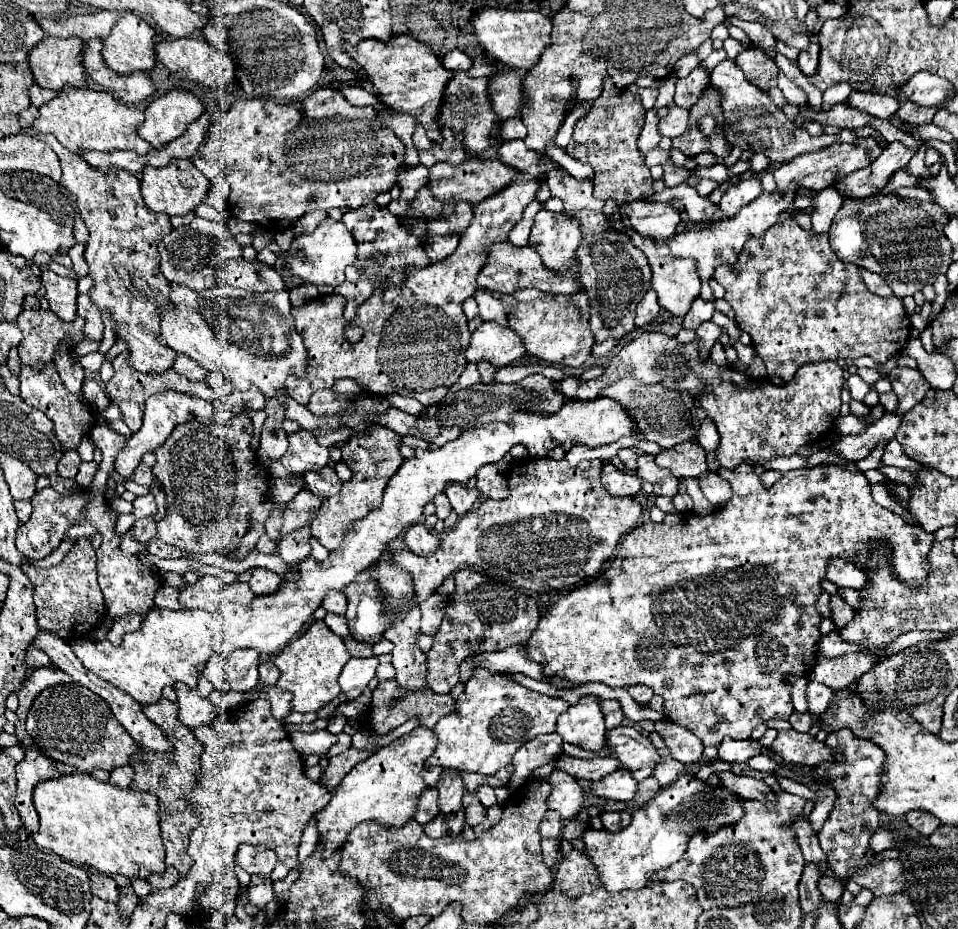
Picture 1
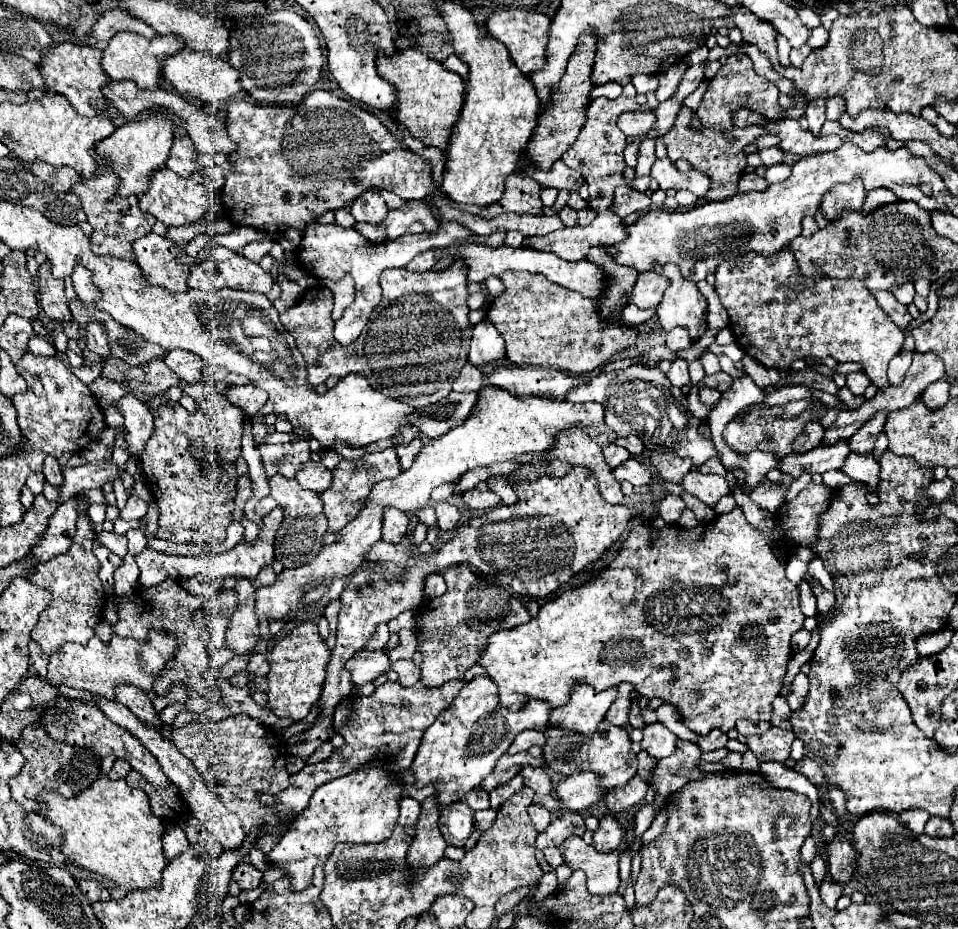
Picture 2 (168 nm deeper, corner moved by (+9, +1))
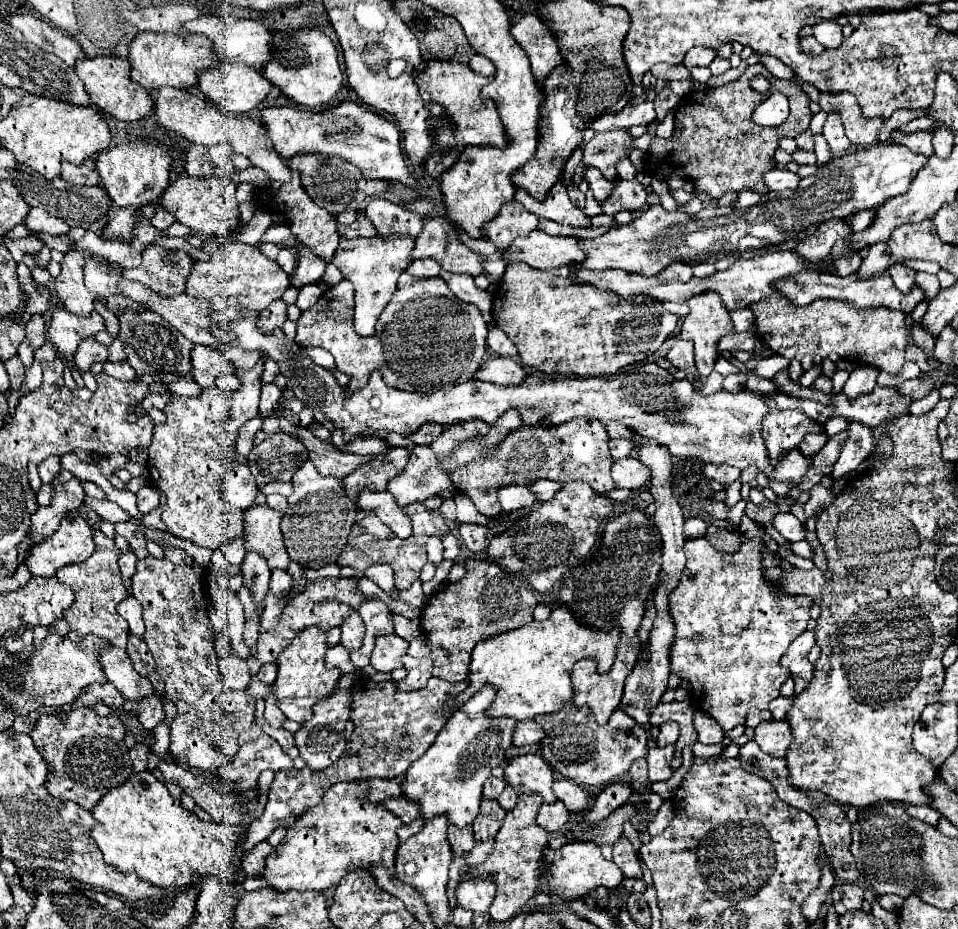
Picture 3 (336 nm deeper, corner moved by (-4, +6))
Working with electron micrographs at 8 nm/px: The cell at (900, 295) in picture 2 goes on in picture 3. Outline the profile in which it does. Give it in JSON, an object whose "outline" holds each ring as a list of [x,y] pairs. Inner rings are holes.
{"outline":[[[893,264],[893,266],[887,270],[887,274],[893,278],[893,282],[895,282],[895,286],[897,286],[899,290],[909,290],[909,286],[915,284],[915,270],[905,268],[903,264]]]}

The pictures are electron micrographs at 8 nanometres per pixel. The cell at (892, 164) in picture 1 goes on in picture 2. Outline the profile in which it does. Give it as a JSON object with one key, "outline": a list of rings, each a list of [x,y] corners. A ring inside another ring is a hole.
{"outline":[[[854,179],[848,185],[838,183],[822,197],[820,209],[826,219],[836,219],[836,215],[840,215],[840,211],[844,211],[844,209],[858,211],[862,207],[862,203],[866,201],[866,195],[868,195],[868,191],[864,191],[862,179]]]}

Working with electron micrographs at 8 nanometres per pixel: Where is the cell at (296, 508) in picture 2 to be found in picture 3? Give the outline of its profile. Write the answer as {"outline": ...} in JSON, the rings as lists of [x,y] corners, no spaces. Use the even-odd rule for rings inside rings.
{"outline":[[[311,460],[293,474],[293,494],[289,496],[289,508],[281,520],[281,534],[289,558],[307,568],[321,568],[333,564],[345,548],[351,526],[355,524],[357,506],[345,494],[343,480],[333,476],[321,476]]]}

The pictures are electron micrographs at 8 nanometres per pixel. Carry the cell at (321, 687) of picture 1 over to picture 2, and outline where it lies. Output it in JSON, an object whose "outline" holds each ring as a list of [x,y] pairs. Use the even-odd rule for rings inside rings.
{"outline":[[[302,621],[286,637],[282,637],[270,651],[266,651],[266,655],[270,663],[270,671],[266,675],[268,701],[270,701],[268,707],[274,711],[276,717],[290,717],[296,721],[304,719],[310,707],[322,695],[326,665],[330,661],[330,649],[320,637],[318,625],[314,621]]]}

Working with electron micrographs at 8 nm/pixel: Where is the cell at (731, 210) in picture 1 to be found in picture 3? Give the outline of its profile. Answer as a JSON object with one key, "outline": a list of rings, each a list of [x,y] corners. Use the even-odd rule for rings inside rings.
{"outline":[[[775,168],[775,170],[769,170],[769,174],[765,174],[765,184],[769,186],[769,190],[775,190],[775,192],[783,192],[783,190],[795,190],[799,186],[799,176],[789,172],[789,170],[781,170],[781,168]]]}

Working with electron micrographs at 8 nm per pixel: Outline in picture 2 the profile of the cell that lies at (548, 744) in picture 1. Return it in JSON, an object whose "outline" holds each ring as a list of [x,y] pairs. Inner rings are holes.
{"outline":[[[524,731],[524,733],[520,733],[520,735],[512,741],[508,753],[514,755],[514,753],[520,753],[520,751],[528,751],[528,749],[534,747],[534,745],[540,745],[540,747],[542,747],[546,741],[548,741],[548,737],[546,737],[542,731]]]}

